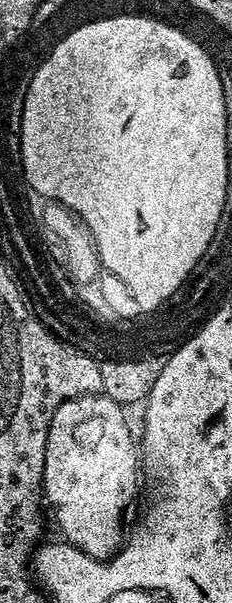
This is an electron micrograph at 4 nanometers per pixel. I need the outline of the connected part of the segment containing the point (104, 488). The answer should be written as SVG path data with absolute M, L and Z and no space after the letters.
M102 393L73 398L65 401L53 413L48 440L45 442L43 497L49 509L50 506L54 509L54 518L62 532L61 537L98 561L109 560L119 553L124 540L124 533L122 534L124 508L133 500L138 486L140 454L125 412L127 411L123 405Z

